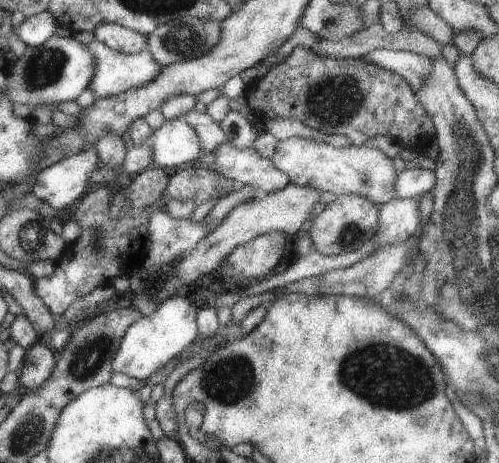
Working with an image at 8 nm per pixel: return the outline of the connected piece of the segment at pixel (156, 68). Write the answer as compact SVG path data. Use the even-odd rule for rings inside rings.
M75 31L71 36L83 43L87 49L91 49L91 55L98 60L98 66L95 67L97 71L93 73L93 79L89 81L89 89L99 98L109 98L124 94L129 90L145 87L145 83L153 83L165 73L164 65L148 50L141 51L141 53L114 51L98 41L92 32Z

